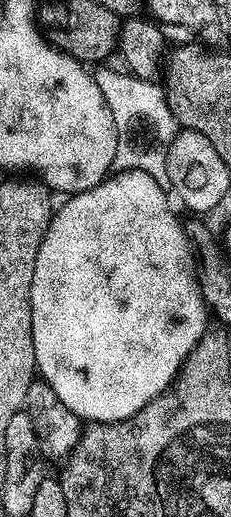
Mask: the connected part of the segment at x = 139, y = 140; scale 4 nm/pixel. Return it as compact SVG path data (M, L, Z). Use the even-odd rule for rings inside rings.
M102 64L93 71L93 76L108 104L108 112L112 112L112 120L116 124L116 156L113 169L143 170L154 177L156 184L163 188L169 187L166 148L178 133L180 126L169 110L165 89L161 94L150 94L150 98L154 98L154 102L150 102L150 126L146 126L142 118L134 118L134 122L122 122L122 118L126 118L126 110L122 110L122 102L126 102L126 98L122 98L122 86L126 86L126 82L134 82L134 75L125 69L113 70L110 64ZM122 130L130 130L130 134L122 134Z

